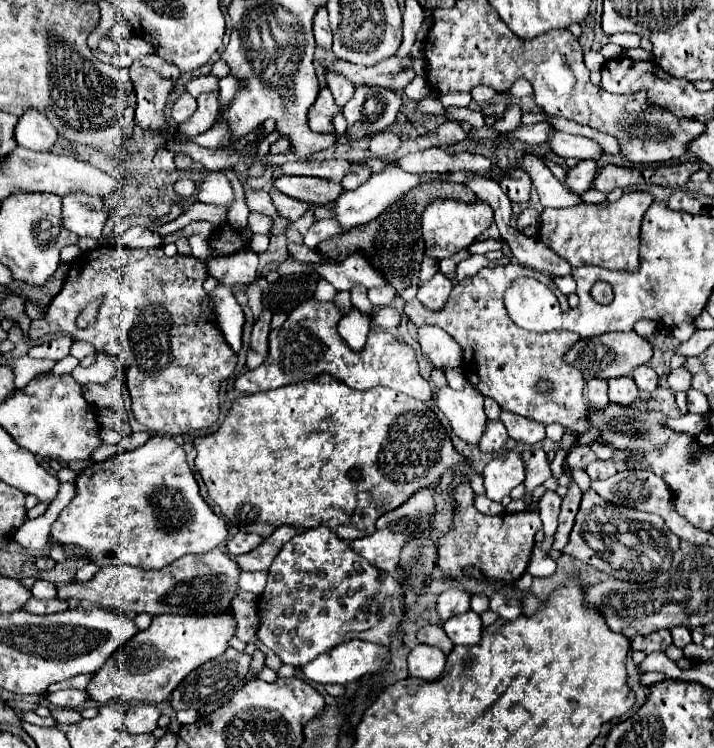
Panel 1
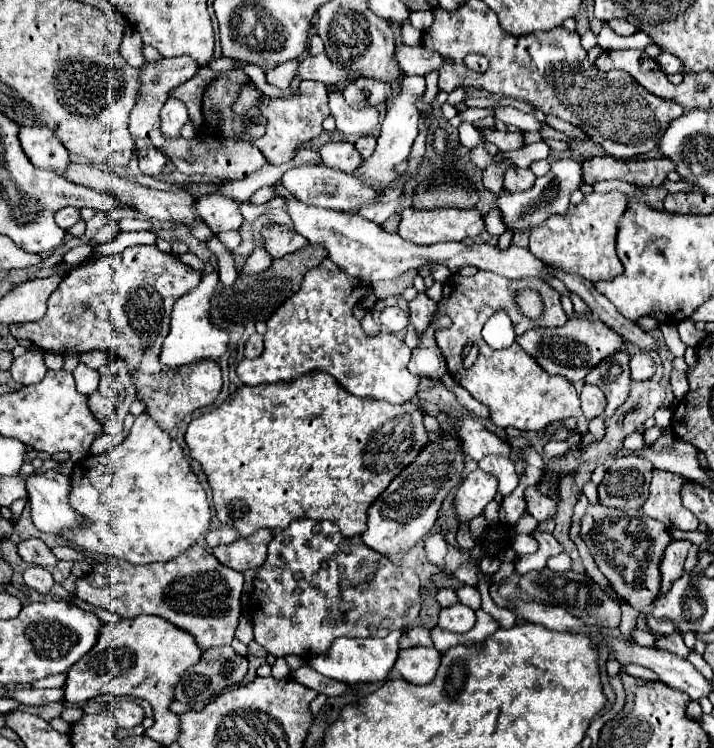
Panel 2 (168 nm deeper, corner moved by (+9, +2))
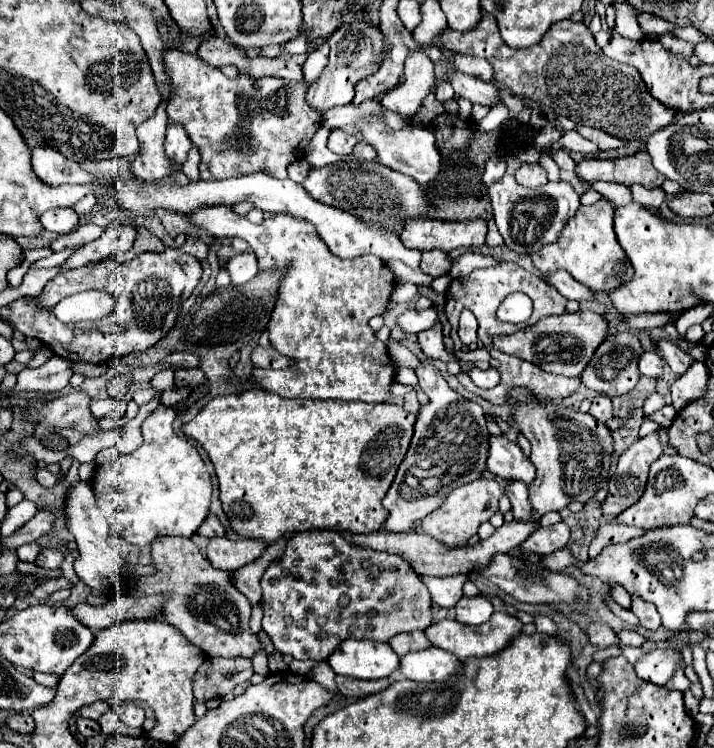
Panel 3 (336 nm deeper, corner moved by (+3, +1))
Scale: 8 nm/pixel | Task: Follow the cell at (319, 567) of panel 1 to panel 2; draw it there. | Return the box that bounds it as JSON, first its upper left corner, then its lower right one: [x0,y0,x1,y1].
[250,520,420,658]

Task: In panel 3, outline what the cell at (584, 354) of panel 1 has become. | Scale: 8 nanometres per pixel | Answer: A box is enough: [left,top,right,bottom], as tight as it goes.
[492,311,608,377]

